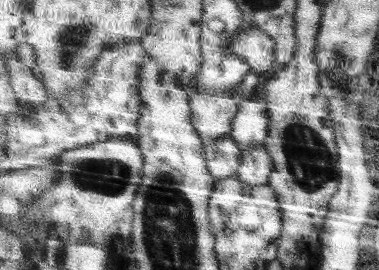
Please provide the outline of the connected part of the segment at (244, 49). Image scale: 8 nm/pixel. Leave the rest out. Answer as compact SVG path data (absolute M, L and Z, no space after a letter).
M258 28L254 30L240 30L232 36L230 53L238 53L246 57L252 65L252 72L259 71L265 76L273 75L272 68L276 62L277 42L270 33Z

